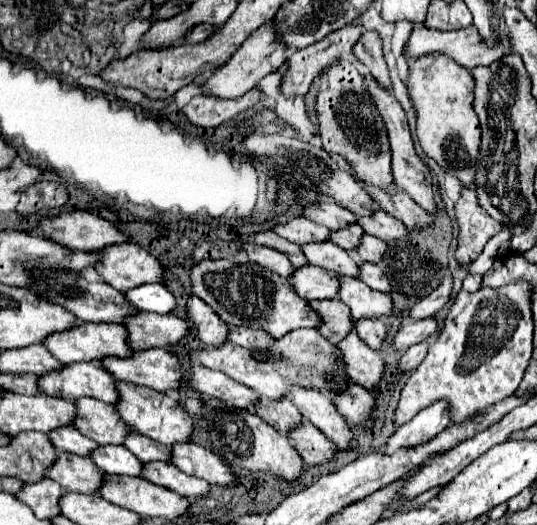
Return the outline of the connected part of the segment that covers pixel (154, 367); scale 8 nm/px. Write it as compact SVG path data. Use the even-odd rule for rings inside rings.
M166 348L136 350L128 358L104 356L100 364L116 380L148 386L158 392L166 392L168 388L178 388L178 382L182 380L182 368Z

